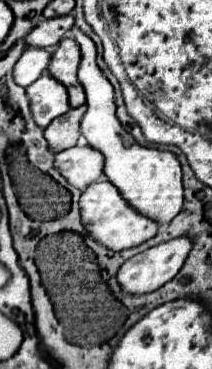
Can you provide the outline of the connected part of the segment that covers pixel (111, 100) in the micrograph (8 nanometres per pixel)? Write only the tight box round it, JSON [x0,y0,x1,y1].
[73,27,183,225]

